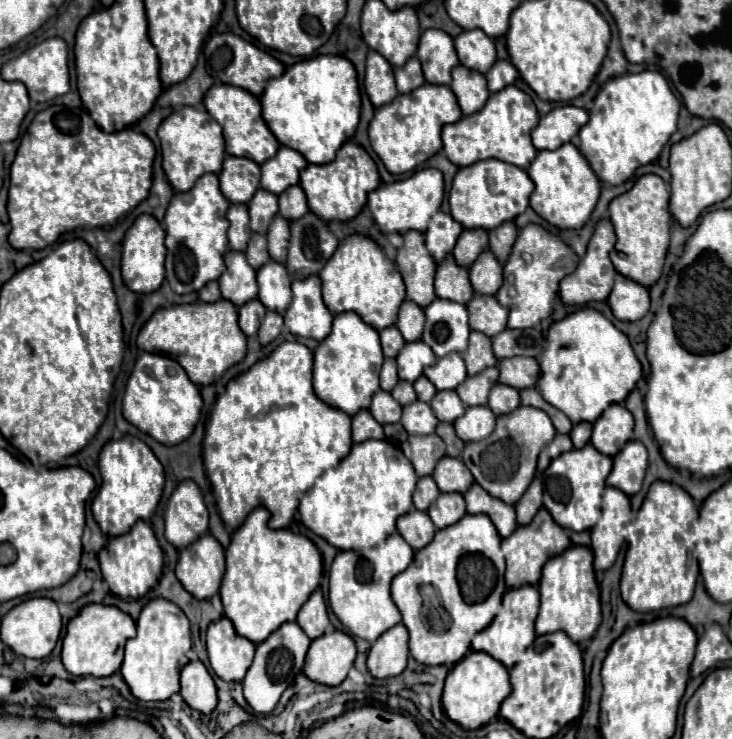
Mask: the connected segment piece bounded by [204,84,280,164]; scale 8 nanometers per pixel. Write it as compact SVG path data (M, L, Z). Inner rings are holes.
M214 84L210 92L204 96L204 106L212 114L212 118L222 126L224 140L226 140L226 152L232 156L246 156L254 160L256 164L266 162L274 152L278 150L278 140L266 126L260 114L260 100L246 92L244 88L234 88L230 84Z

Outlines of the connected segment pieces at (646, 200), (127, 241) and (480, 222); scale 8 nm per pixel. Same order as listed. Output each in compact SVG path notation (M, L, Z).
M644 174L636 180L636 184L616 196L610 202L610 220L616 230L616 246L610 260L614 268L622 276L630 276L630 280L638 280L642 286L652 286L662 272L666 250L670 244L670 210L668 210L670 192L666 182L656 174Z
M142 214L134 220L130 230L126 232L122 240L122 278L124 284L132 292L154 292L160 288L164 280L164 256L166 256L166 246L164 246L164 228L162 224L150 216Z
M490 158L474 162L466 168L460 168L454 176L454 184L450 190L450 214L464 228L486 228L492 230L502 222L514 220L528 208L528 198L534 192L534 182L526 174L524 168L514 164Z

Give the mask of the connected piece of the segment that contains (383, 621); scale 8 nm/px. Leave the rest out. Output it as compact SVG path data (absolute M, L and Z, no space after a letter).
M398 532L390 534L388 544L378 546L376 550L342 550L336 554L332 568L329 569L328 602L334 614L352 634L374 642L382 632L402 620L402 614L390 596L390 582L396 574L410 566L412 558L414 550Z

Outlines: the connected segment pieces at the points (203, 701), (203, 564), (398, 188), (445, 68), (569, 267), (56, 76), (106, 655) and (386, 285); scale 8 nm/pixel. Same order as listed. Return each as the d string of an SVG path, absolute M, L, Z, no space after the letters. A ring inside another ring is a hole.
M192 660L182 668L180 694L190 708L210 714L216 708L216 686L200 660Z
M202 534L180 550L176 576L198 600L208 600L220 590L224 572L224 548L212 534Z
M424 168L424 170L416 170L414 174L410 174L404 180L384 184L384 186L376 188L374 192L370 192L368 208L372 212L374 222L378 224L378 228L384 234L388 234L388 232L402 234L402 232L408 232L408 230L424 232L428 228L428 222L434 216L434 212L438 212L442 198L444 198L442 172L436 170L436 168Z
M438 28L422 32L416 56L422 60L426 82L450 84L450 72L458 64L458 54L450 34Z
M528 224L524 226L520 232L518 232L518 238L516 238L516 244L504 264L504 286L498 290L496 294L496 300L508 308L508 328L532 328L536 326L540 320L548 318L552 314L552 304L554 304L554 298L556 298L556 292L558 292L558 284L564 276L572 274L576 270L576 264L578 264L578 256L576 252L556 234L548 232L546 228L542 228L540 224ZM510 286L514 286L516 294L510 294Z
M50 38L34 48L26 50L14 60L8 60L2 66L4 80L18 80L28 88L28 94L36 102L48 102L56 96L62 96L70 90L70 76L68 76L68 48L62 38Z
M86 604L80 608L78 616L68 622L66 636L62 642L62 662L66 670L74 676L110 676L120 670L124 644L128 638L136 636L136 624L130 614L116 606Z
M366 234L346 236L318 276L322 280L324 304L330 308L332 314L352 310L360 314L360 318L370 326L374 326L376 330L396 324L398 308L406 298L404 282L396 264L384 254L384 250L370 236Z

